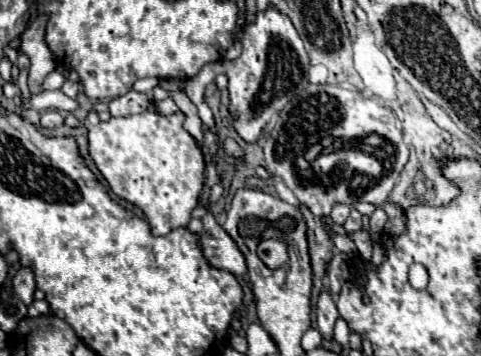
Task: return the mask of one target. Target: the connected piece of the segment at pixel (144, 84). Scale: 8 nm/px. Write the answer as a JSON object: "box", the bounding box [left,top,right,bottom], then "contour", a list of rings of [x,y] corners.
{"box":[133,78,160,95],"contour":[[[143,78],[136,81],[133,85],[133,89],[137,92],[145,93],[151,95],[153,88],[159,85],[160,81],[157,78]]]}

